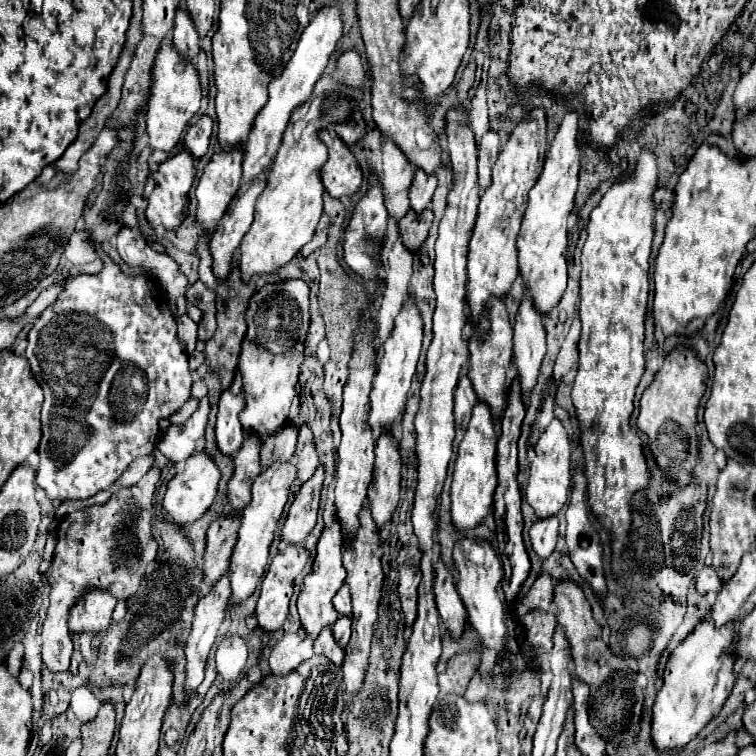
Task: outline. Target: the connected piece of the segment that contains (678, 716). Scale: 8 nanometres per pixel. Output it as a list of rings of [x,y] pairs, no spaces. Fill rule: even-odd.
[[[701,619],[699,625],[673,649],[673,653],[667,659],[665,673],[663,673],[663,687],[657,693],[655,705],[653,705],[653,743],[661,751],[679,749],[681,745],[687,745],[723,707],[725,699],[729,697],[733,685],[735,685],[735,661],[737,661],[737,633],[735,623],[727,623],[717,627],[711,619]]]

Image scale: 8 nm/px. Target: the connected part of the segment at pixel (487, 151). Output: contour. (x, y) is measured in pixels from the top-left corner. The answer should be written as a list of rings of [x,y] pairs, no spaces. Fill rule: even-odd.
[[[487,131],[479,143],[479,161],[477,161],[477,175],[479,175],[479,187],[485,189],[491,185],[491,167],[497,161],[499,155],[499,135],[495,131]]]

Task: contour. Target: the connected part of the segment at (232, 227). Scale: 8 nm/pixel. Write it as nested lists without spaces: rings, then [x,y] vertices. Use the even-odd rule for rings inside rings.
[[[265,173],[257,177],[257,185],[249,185],[245,193],[237,193],[227,207],[225,215],[217,223],[209,249],[213,257],[213,275],[217,279],[227,279],[231,265],[233,265],[233,255],[237,245],[241,243],[241,237],[249,231],[249,225],[253,221],[253,209],[255,201],[261,195],[261,189],[265,189]]]

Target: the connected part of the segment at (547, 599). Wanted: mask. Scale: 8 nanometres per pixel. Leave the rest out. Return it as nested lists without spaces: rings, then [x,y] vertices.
[[[541,573],[537,577],[537,581],[531,585],[529,593],[525,595],[523,603],[531,609],[541,609],[541,611],[549,611],[553,601],[553,579],[549,573]]]

